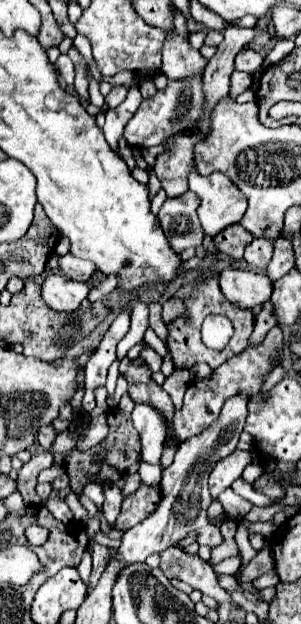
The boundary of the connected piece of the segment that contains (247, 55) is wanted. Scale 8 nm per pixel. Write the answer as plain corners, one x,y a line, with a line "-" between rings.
252,48
238,52
238,56
236,56
236,70
242,70
242,72
252,74
252,72
256,72
260,66
262,66
262,56
256,54

